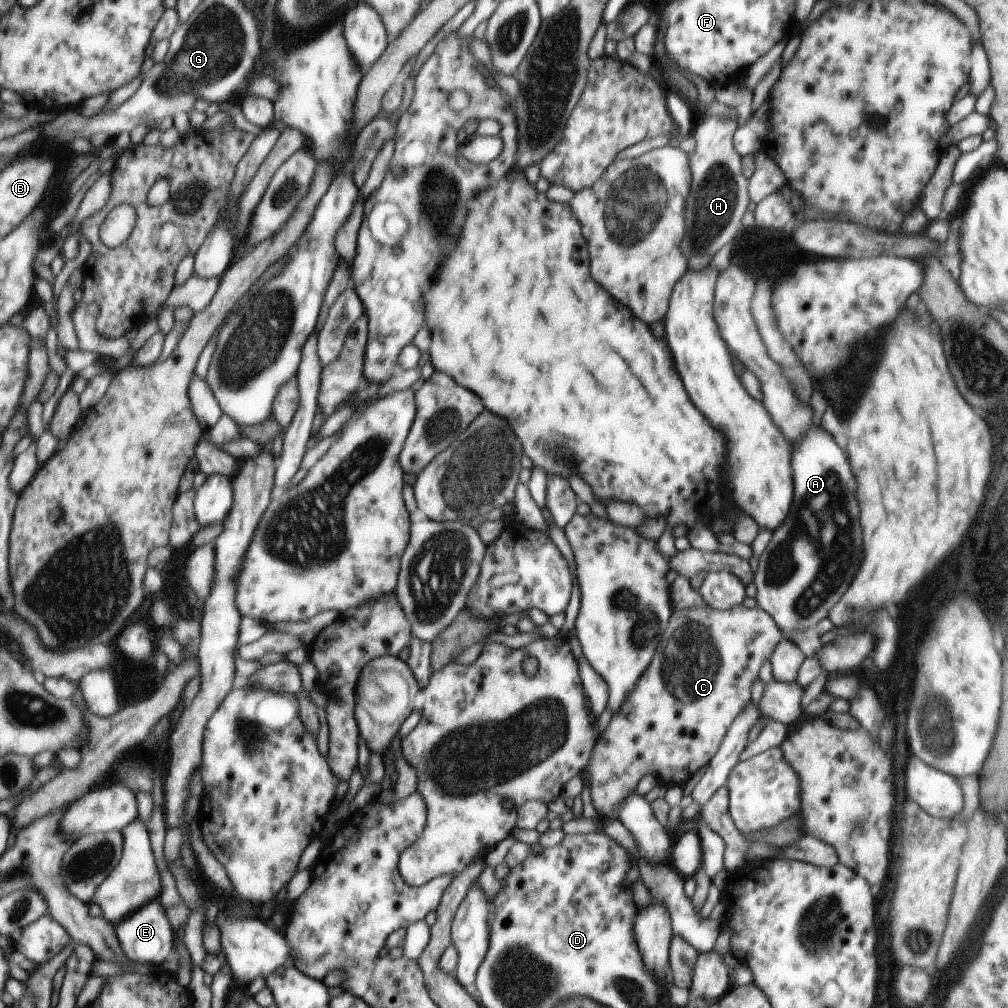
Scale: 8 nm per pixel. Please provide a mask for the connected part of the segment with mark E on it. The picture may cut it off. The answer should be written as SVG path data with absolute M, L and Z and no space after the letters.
M159 899L151 900L145 904L143 908L139 908L125 918L119 926L116 927L117 939L123 948L123 952L135 962L148 962L151 964L163 965L166 960L173 956L174 948L173 942L175 940L175 930L165 914L165 908L159 904Z

